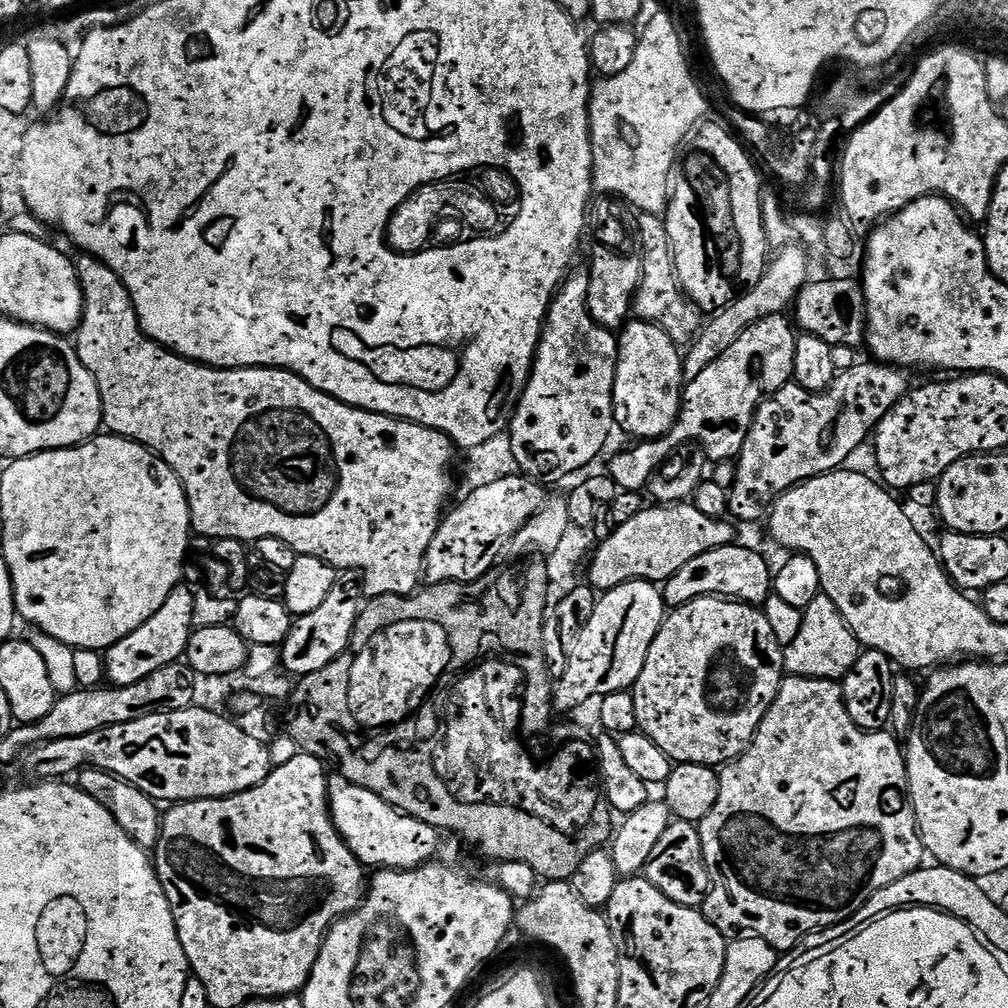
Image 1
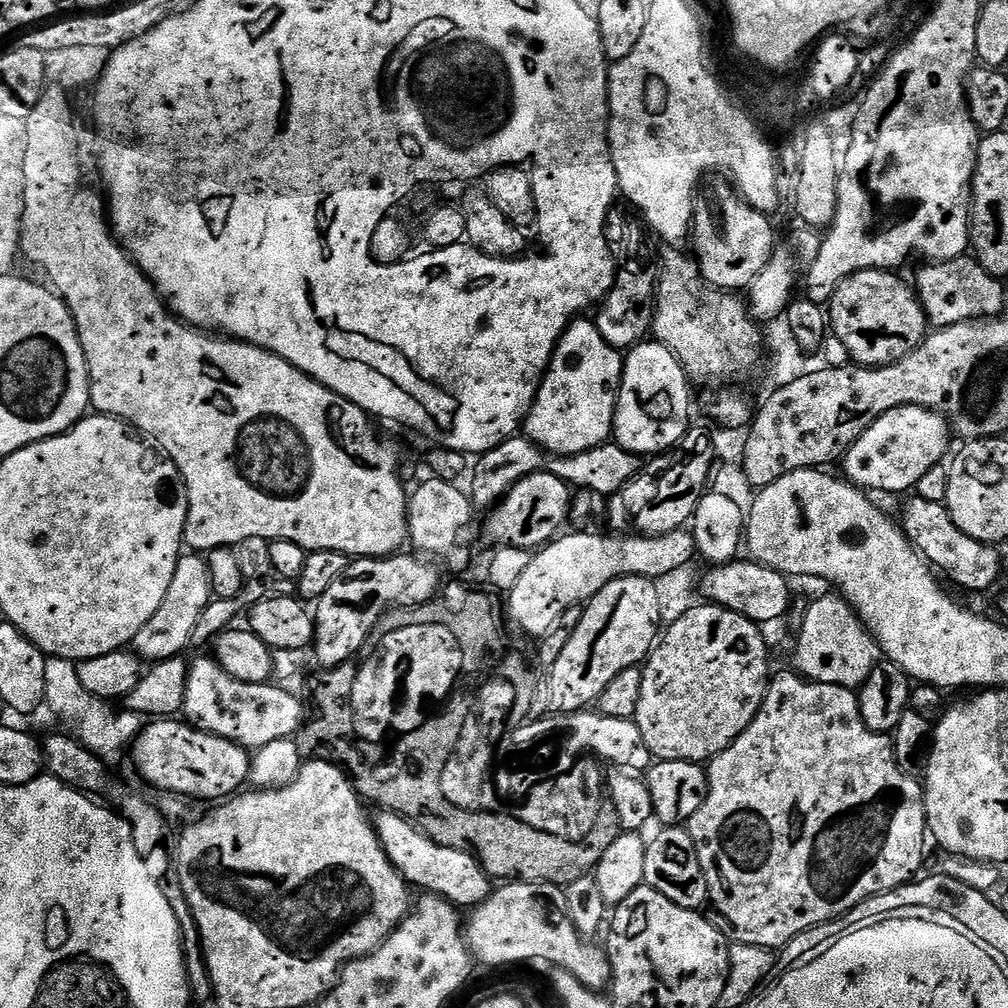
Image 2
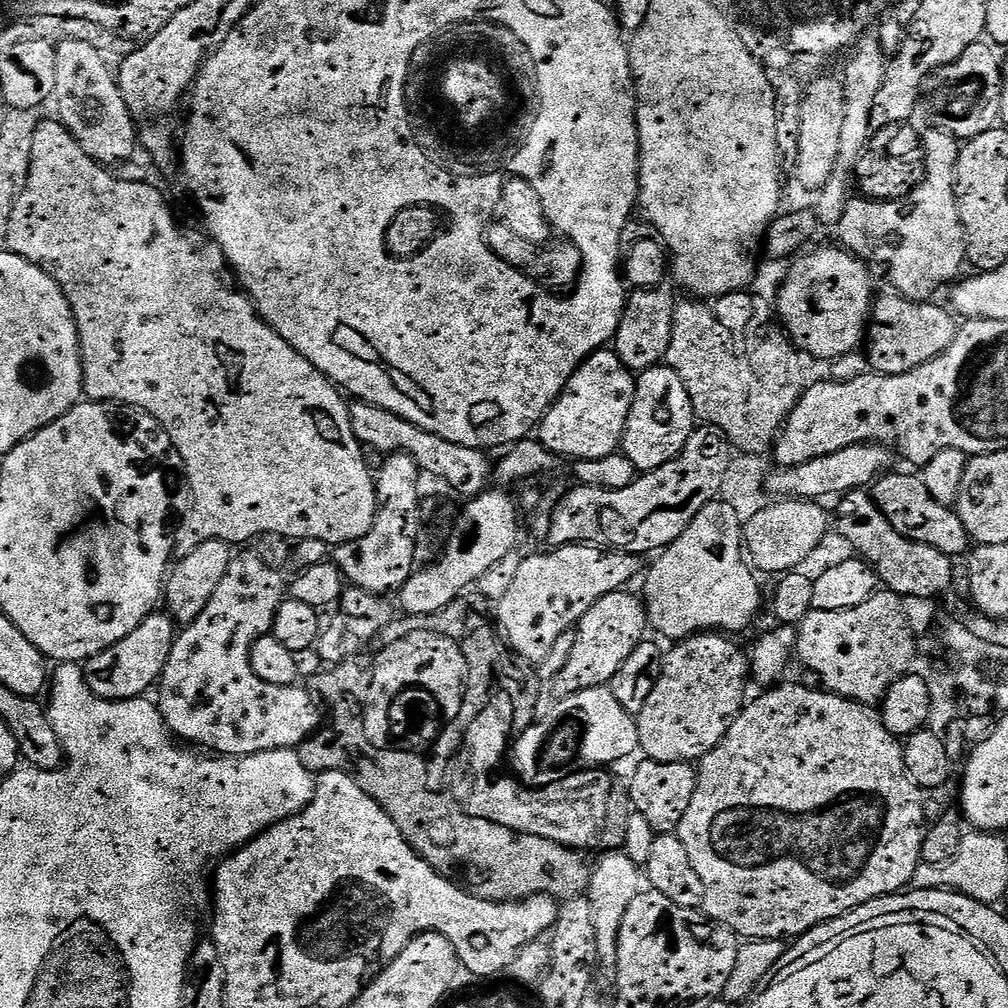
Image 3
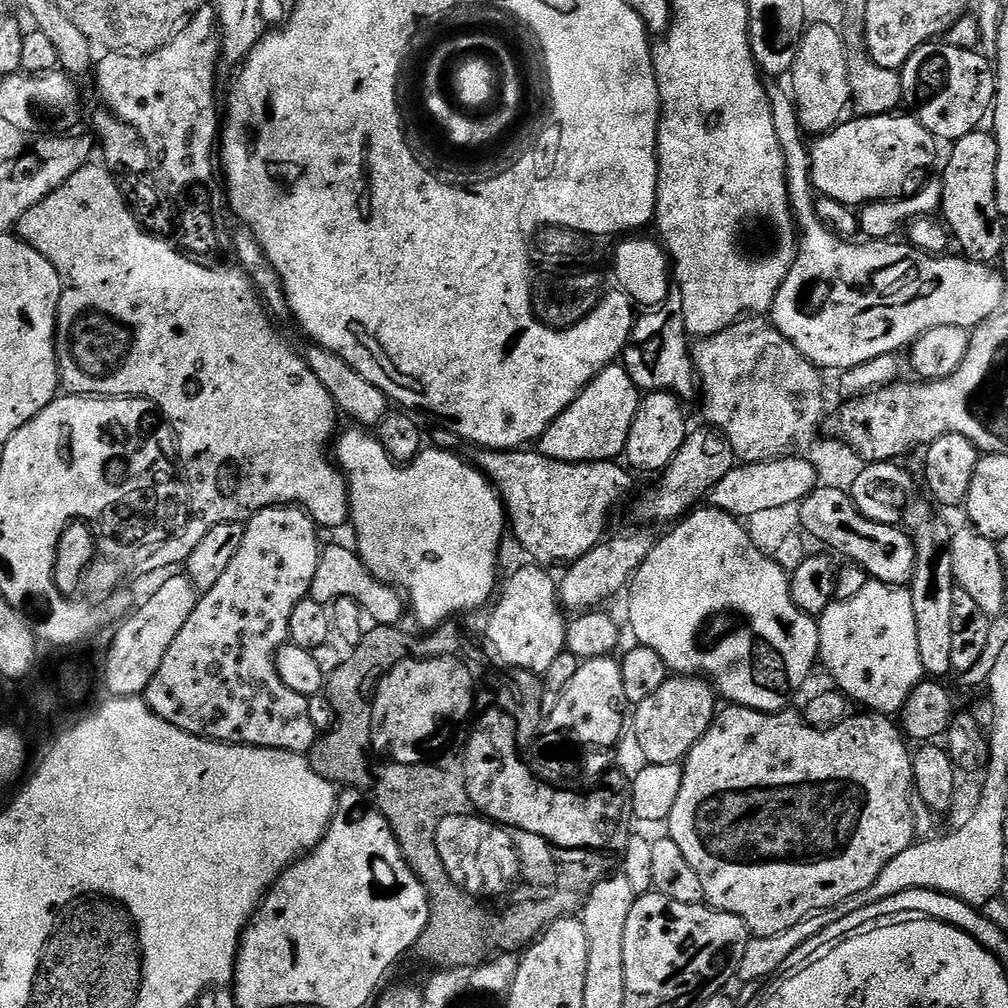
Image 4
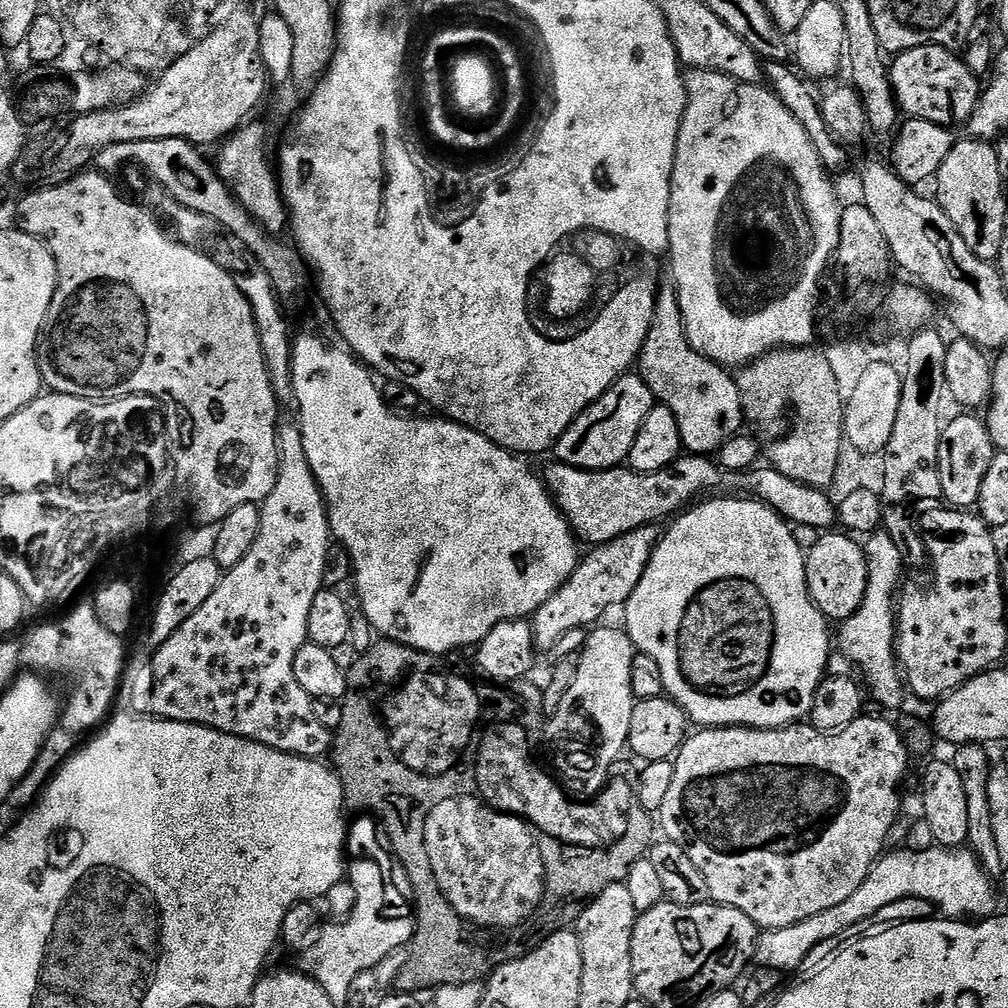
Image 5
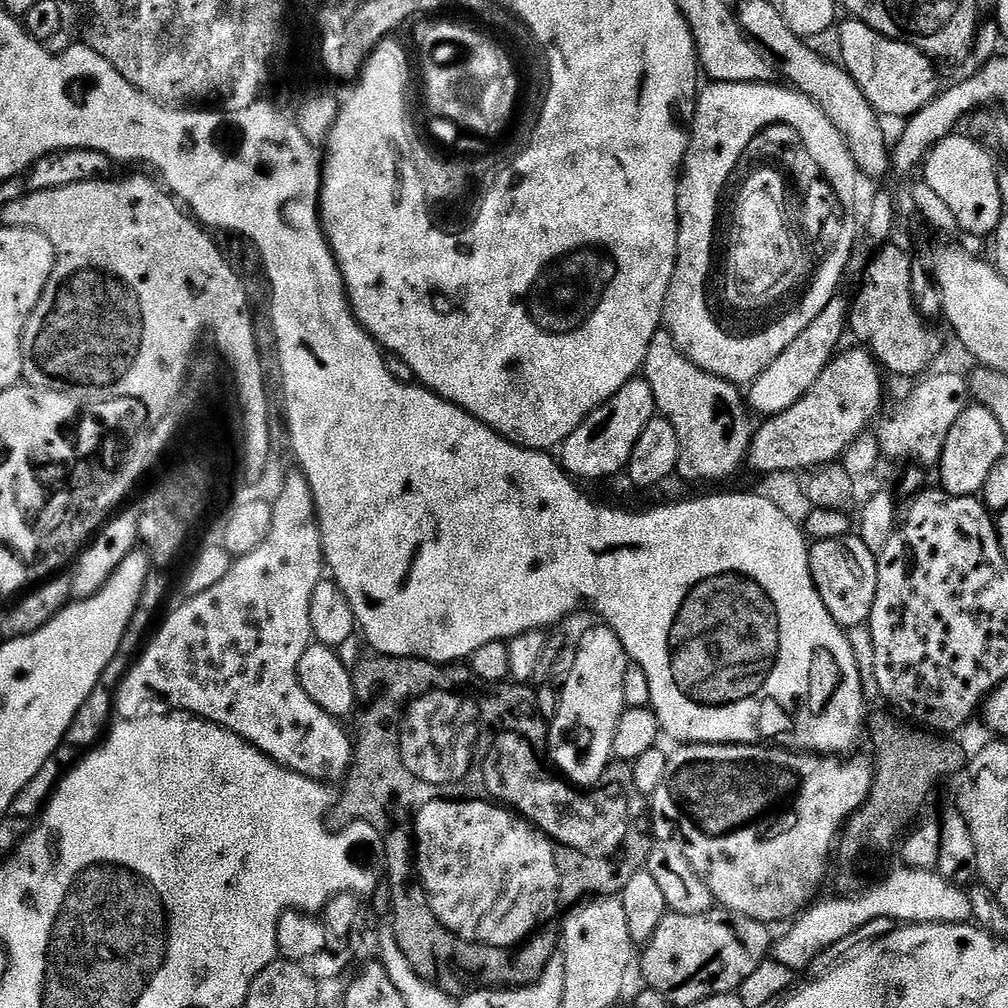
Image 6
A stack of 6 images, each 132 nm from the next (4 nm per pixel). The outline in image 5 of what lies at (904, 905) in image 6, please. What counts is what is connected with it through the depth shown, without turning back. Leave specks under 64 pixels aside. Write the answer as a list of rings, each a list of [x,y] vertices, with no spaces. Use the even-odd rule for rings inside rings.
[[[933,846],[921,852],[909,852],[907,850],[890,852],[881,855],[876,865],[870,870],[870,874],[862,882],[862,886],[858,886],[858,890],[854,890],[854,894],[850,898],[846,898],[846,902],[842,902],[838,906],[830,906],[830,910],[822,910],[822,914],[814,914],[810,918],[806,918],[806,922],[798,922],[794,926],[763,929],[756,937],[755,963],[762,968],[778,970],[781,974],[795,973],[803,959],[820,943],[834,938],[835,935],[842,934],[848,927],[878,914],[883,907],[890,906],[902,899],[924,899],[936,908],[937,913],[948,918],[981,920],[997,913],[993,881],[981,870],[976,856],[967,847],[941,848]]]

